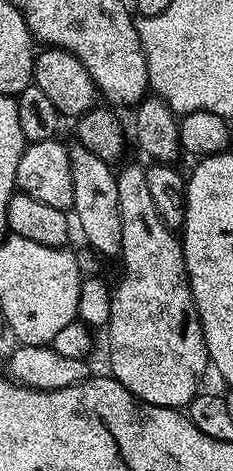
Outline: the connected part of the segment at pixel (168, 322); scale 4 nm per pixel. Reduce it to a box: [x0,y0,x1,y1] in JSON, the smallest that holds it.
[110,162,208,408]

